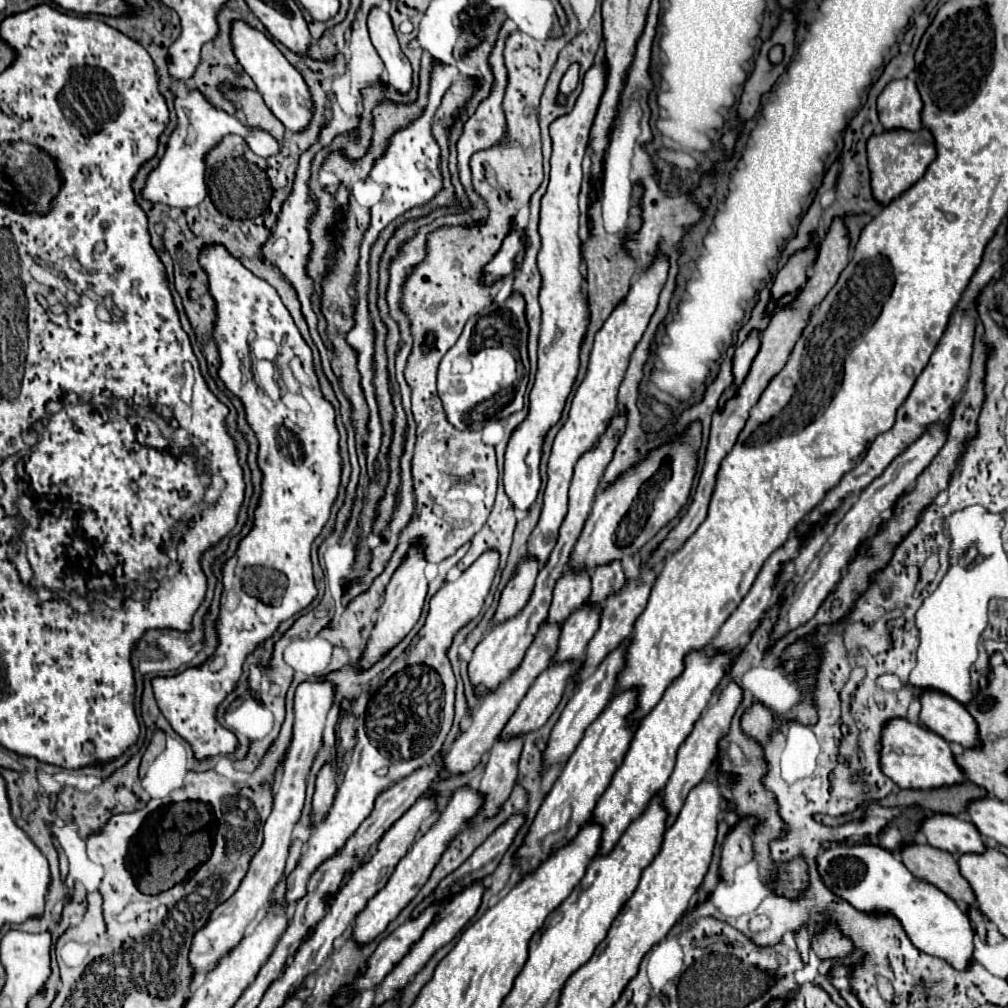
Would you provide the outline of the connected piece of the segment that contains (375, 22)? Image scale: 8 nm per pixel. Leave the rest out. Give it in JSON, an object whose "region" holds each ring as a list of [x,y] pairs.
{"region":[[[373,7],[367,17],[369,35],[373,47],[377,49],[379,57],[387,69],[387,83],[397,91],[409,91],[411,87],[411,65],[409,59],[403,55],[397,35],[391,25],[389,13],[383,13],[379,7]]]}

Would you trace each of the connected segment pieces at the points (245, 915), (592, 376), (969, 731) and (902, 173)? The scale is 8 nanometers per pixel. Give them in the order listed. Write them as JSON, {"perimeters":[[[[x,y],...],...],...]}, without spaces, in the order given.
{"perimeters":[[[[327,679],[303,681],[297,687],[293,739],[291,739],[289,753],[287,753],[287,759],[283,765],[283,781],[279,787],[273,789],[275,801],[273,801],[273,811],[263,825],[263,845],[253,855],[249,869],[247,869],[247,875],[243,877],[243,883],[237,887],[235,895],[231,895],[231,899],[227,899],[227,903],[221,903],[221,907],[215,907],[215,913],[209,915],[205,927],[193,935],[191,949],[189,949],[189,963],[191,963],[193,975],[211,971],[211,967],[215,967],[215,963],[219,963],[219,959],[223,959],[223,955],[227,955],[227,951],[231,951],[231,947],[235,947],[235,943],[239,943],[239,939],[243,939],[249,923],[269,905],[271,891],[277,885],[277,881],[281,879],[283,869],[285,869],[287,851],[291,845],[291,831],[293,831],[293,827],[301,815],[301,809],[303,809],[307,773],[309,773],[309,767],[315,759],[315,753],[321,745],[321,739],[323,739],[325,717],[327,717],[327,711],[331,707],[331,699],[333,699],[333,685]]],[[[657,259],[645,271],[639,271],[639,275],[631,283],[631,289],[629,289],[625,301],[611,313],[611,317],[605,321],[605,325],[595,335],[587,375],[581,381],[581,385],[577,387],[575,397],[571,401],[569,417],[553,441],[553,451],[551,451],[549,465],[547,465],[549,479],[547,479],[547,487],[543,493],[541,517],[539,517],[539,523],[533,529],[529,543],[527,543],[527,555],[535,555],[541,563],[547,561],[551,549],[557,543],[557,531],[567,513],[567,491],[569,491],[575,463],[583,453],[591,451],[591,447],[595,447],[595,443],[599,443],[601,435],[607,429],[607,423],[615,415],[617,389],[623,381],[623,375],[625,375],[625,369],[629,363],[629,355],[633,353],[635,345],[639,343],[655,307],[657,307],[657,297],[667,279],[667,269],[669,269],[667,261]]],[[[921,691],[919,701],[919,721],[931,731],[949,743],[959,743],[961,747],[979,745],[977,723],[961,703],[943,695],[941,691]]],[[[883,129],[879,135],[871,135],[867,139],[867,157],[871,169],[871,185],[877,201],[887,205],[891,199],[899,197],[905,189],[909,189],[917,179],[923,177],[929,163],[935,159],[933,137],[927,129],[905,131],[905,129]]]]}

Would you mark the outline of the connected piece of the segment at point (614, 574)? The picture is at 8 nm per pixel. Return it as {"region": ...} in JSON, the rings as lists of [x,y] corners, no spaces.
{"region":[[[613,561],[611,565],[597,567],[591,573],[591,595],[589,595],[589,605],[599,605],[603,599],[615,595],[615,591],[621,591],[625,585],[625,577],[621,571],[621,563]]]}

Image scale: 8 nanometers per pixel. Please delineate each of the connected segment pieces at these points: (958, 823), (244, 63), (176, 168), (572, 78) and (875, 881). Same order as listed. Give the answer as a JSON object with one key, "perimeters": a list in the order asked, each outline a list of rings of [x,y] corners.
{"perimeters":[[[[929,815],[921,823],[921,833],[931,847],[959,853],[981,853],[985,843],[977,827],[965,815]]],[[[237,19],[231,23],[231,45],[237,61],[245,69],[245,73],[255,81],[257,91],[263,95],[267,107],[273,111],[273,115],[289,129],[289,131],[301,131],[305,129],[309,117],[311,117],[311,101],[309,101],[309,89],[303,81],[301,73],[283,57],[283,53],[275,47],[275,43],[261,31],[253,29],[245,21]]],[[[199,95],[199,101],[203,105],[177,105],[175,103],[175,113],[177,113],[177,127],[171,133],[165,155],[161,157],[159,165],[147,175],[145,187],[141,191],[141,199],[151,201],[151,203],[165,203],[169,207],[195,207],[199,205],[205,195],[207,195],[207,185],[205,185],[205,153],[221,139],[221,135],[235,133],[245,139],[247,143],[247,125],[243,125],[237,117],[227,115],[223,111],[213,109],[211,105],[205,105],[203,97]]],[[[571,63],[559,83],[559,91],[557,91],[557,105],[565,105],[569,95],[577,89],[579,83],[579,63]]],[[[833,845],[817,855],[821,881],[833,895],[867,915],[895,917],[911,943],[929,955],[941,957],[955,969],[965,969],[973,955],[973,927],[957,903],[927,881],[915,879],[899,857],[879,845]]]]}

